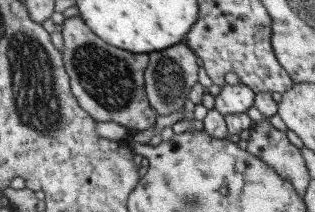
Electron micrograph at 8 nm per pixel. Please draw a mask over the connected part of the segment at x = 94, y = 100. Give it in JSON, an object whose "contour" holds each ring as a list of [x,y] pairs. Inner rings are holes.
{"contour":[[[79,16],[65,19],[62,27],[64,46],[60,52],[70,77],[71,91],[79,105],[96,122],[115,122],[131,133],[154,127],[158,116],[149,104],[144,87],[144,71],[150,63],[151,55],[121,51],[103,43],[93,31],[89,31]],[[113,67],[119,67],[119,73]]]}

